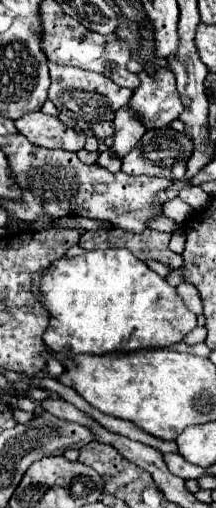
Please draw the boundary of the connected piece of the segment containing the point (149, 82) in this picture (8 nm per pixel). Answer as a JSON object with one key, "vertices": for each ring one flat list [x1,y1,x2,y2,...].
{"vertices":[[159,69,155,75,139,73,141,85,135,89,131,105,139,113,147,129,169,127,183,111,179,93,175,89,175,75,169,69]]}

